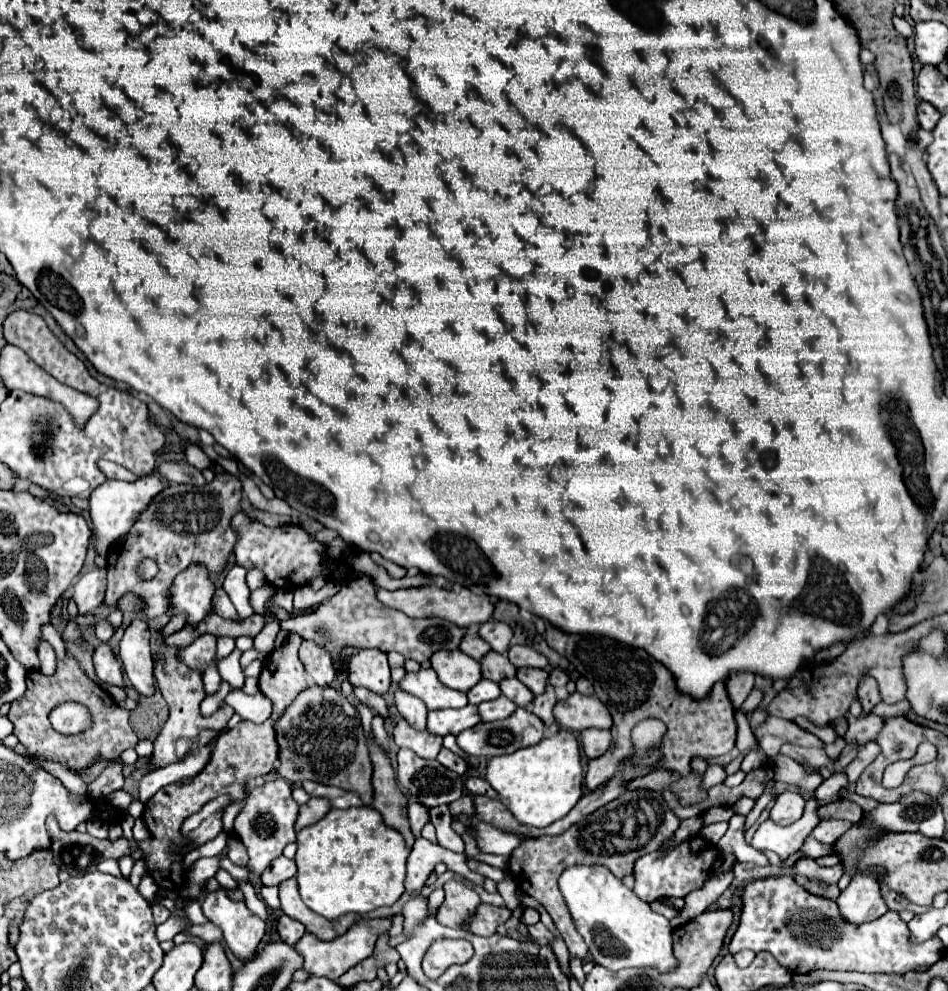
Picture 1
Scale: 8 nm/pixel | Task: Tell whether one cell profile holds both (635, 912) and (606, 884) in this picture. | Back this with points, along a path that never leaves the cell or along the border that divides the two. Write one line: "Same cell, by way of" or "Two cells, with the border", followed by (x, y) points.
Same cell, by way of (616, 904)

